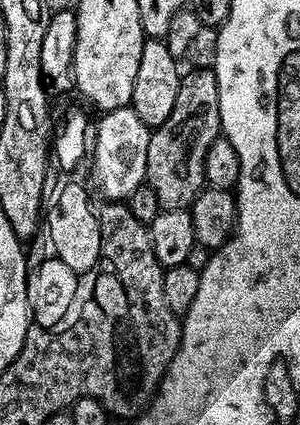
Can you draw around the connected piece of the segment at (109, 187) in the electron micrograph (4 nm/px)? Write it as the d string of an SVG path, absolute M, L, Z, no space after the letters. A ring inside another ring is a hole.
M131 106L112 109L97 120L96 157L94 173L98 175L98 191L111 201L125 200L137 187L146 183L145 165L147 164L148 143L151 128L136 117Z

